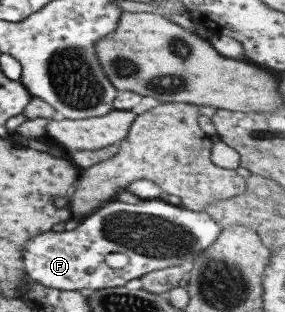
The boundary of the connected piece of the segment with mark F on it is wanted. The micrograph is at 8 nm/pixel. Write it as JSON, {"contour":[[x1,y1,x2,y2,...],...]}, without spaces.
{"contour":[[139,199,139,202,136,204,128,204,123,203,122,201,111,200,109,202,105,202,101,204,101,207,97,207,94,212,91,212,84,216,84,221,81,223,77,223,77,226,73,228,71,231,47,231,43,232,29,241,25,241,25,245,23,245,23,251,21,251,21,262,23,262,23,270,25,270,25,274,33,281,49,288,54,288,57,290,74,290,80,292,90,292,91,290,97,290,101,288,113,288,123,286,125,282,128,280,133,280,133,278,141,278,144,274,149,272,153,272,155,270,163,270,163,268,171,267,171,266,181,266,181,264,185,264,185,262,192,262,193,258,197,258,197,254,202,252,208,246,213,244,215,238,217,238,217,234,220,233,220,226,207,214,203,211,192,211,187,210,185,207,181,207,179,205,172,205,166,203,161,199]]}

